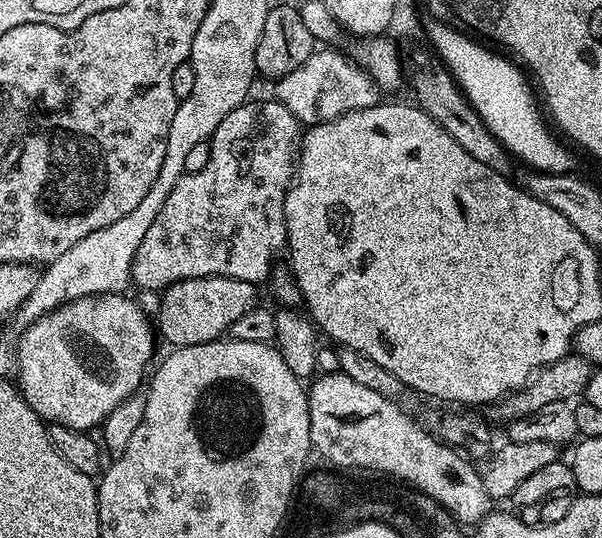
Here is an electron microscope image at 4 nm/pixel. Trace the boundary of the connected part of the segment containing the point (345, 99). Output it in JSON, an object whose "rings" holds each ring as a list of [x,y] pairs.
{"rings":[[[324,47],[312,54],[302,67],[294,67],[290,75],[275,82],[275,100],[281,101],[296,120],[311,127],[320,121],[329,121],[341,117],[355,109],[369,109],[382,101],[382,90],[374,84],[364,70],[357,67],[355,60],[343,57],[340,53],[331,53],[331,48]]]}

